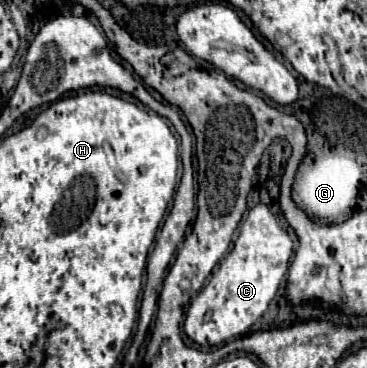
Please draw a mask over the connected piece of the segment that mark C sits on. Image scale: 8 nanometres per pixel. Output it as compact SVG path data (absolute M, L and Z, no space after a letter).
M264 203L250 209L232 251L212 273L206 287L191 300L184 333L204 347L207 344L219 346L246 333L276 297L278 287L288 273L292 253L294 241L288 231L280 227L276 215Z

